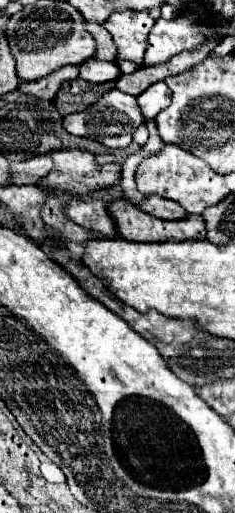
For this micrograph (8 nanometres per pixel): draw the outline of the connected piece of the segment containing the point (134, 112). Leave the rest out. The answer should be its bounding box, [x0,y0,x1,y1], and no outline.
[62,89,144,149]

